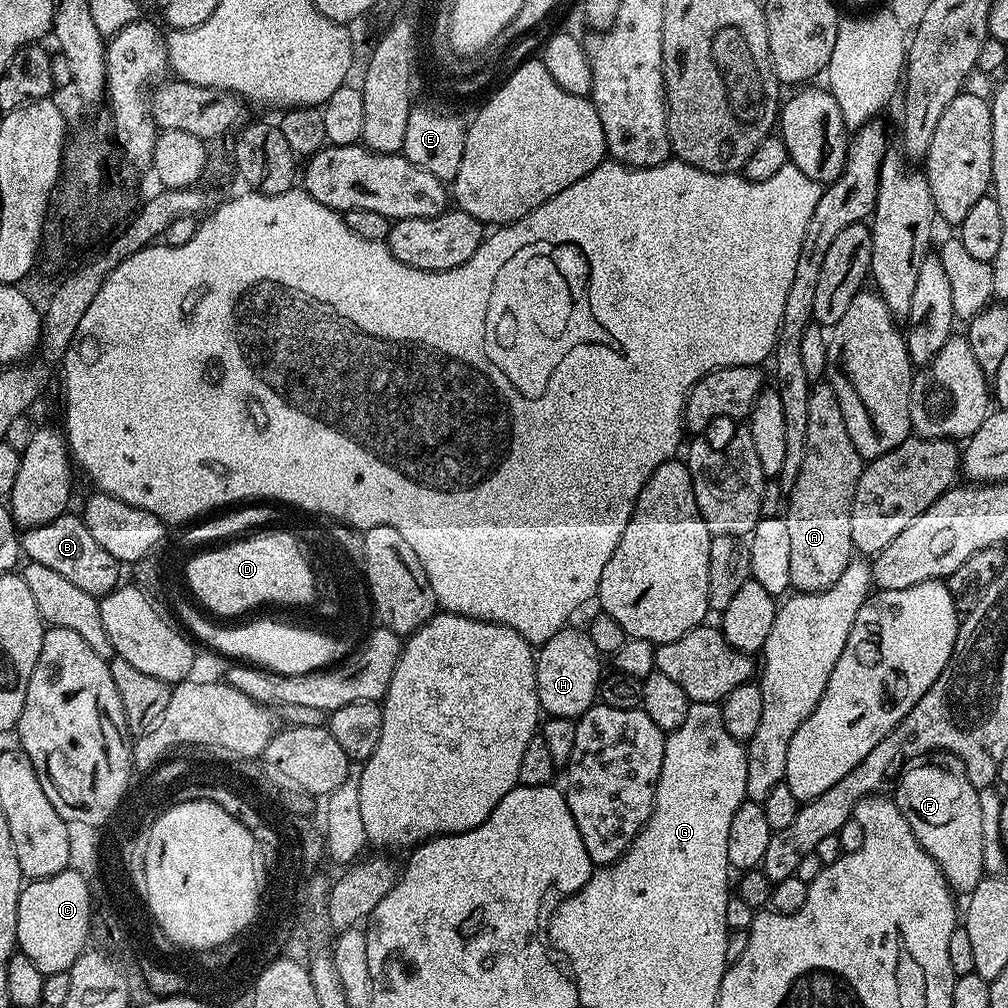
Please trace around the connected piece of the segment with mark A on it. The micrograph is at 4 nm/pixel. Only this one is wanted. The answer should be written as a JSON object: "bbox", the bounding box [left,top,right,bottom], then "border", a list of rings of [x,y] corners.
{"bbox":[784,382,864,592],"border":[[[826,382],[815,385],[809,403],[806,453],[784,510],[790,537],[793,589],[820,592],[836,582],[851,563],[854,549],[850,538],[850,510],[863,465],[864,459],[850,438],[831,385]]]}

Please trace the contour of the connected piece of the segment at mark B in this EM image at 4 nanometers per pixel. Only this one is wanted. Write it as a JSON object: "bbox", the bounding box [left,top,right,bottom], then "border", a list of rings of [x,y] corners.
{"bbox":[20,514,122,598],"border":[[[65,514],[29,527],[29,532],[20,536],[20,546],[23,555],[31,563],[47,566],[49,570],[62,574],[62,578],[74,582],[74,586],[79,586],[80,589],[99,598],[113,586],[121,583],[122,568],[118,561],[94,540],[81,517],[72,515]]]}

